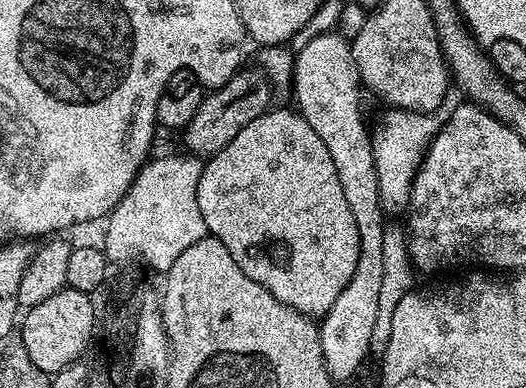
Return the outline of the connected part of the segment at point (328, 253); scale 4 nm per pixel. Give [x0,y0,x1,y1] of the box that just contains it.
[197,109,360,316]

